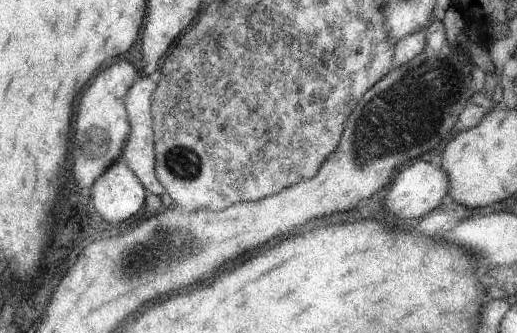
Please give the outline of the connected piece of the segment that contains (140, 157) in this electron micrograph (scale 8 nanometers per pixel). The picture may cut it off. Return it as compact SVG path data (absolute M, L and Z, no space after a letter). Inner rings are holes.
M149 77L134 83L127 92L125 107L131 124L131 135L129 136L122 159L129 164L133 173L139 178L147 193L163 195L166 189L159 183L156 174L156 151L154 148L154 129L152 120L152 97L157 89L157 83Z

